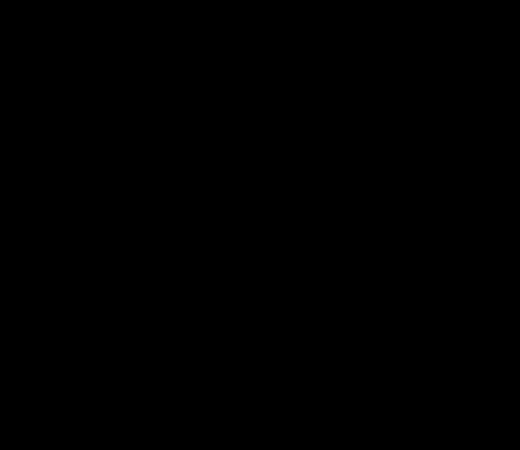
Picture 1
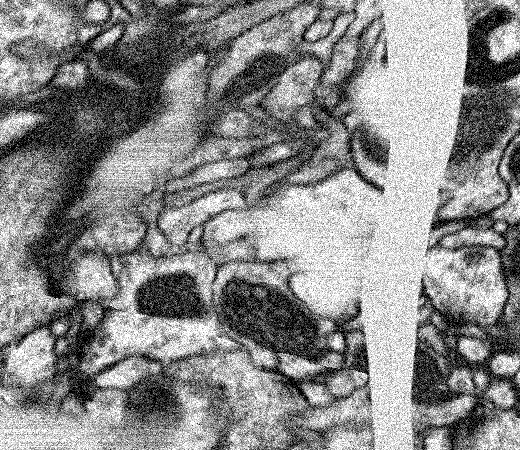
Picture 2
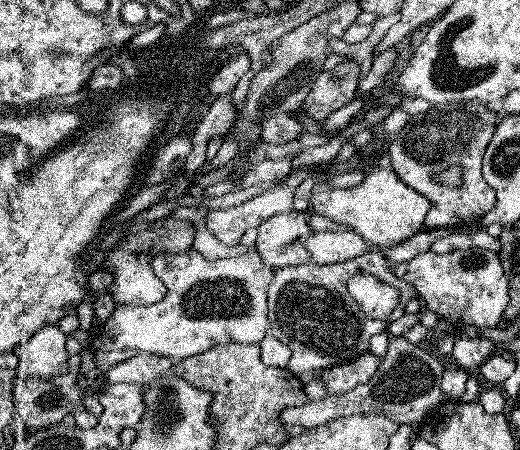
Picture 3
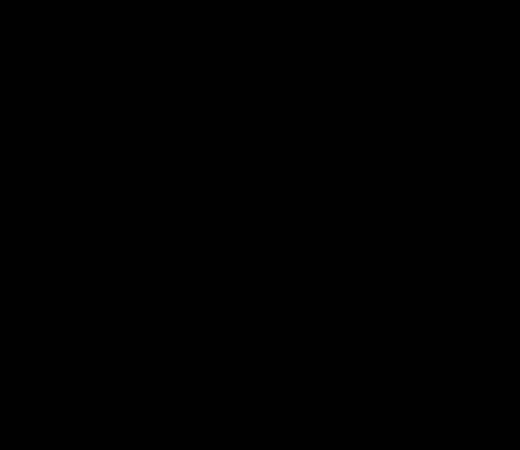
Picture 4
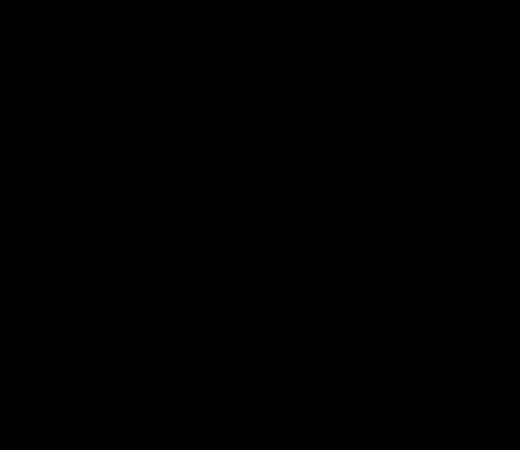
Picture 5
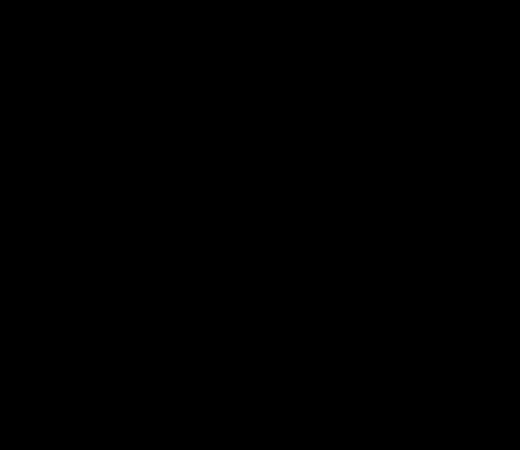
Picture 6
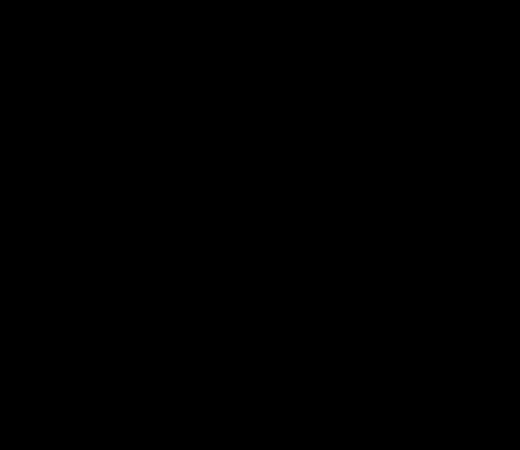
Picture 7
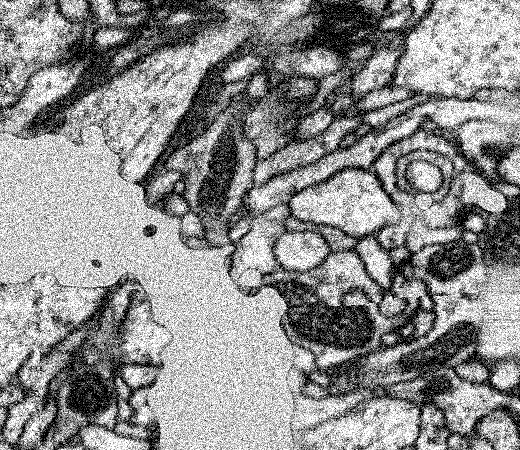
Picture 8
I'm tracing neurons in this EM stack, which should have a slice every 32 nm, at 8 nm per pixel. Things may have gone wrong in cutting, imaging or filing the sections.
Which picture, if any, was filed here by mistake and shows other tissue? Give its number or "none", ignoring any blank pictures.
none

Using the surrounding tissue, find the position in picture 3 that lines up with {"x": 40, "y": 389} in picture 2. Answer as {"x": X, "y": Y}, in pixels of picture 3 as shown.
{"x": 57, "y": 385}

